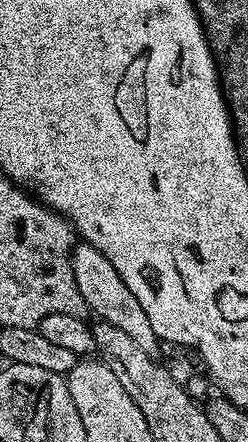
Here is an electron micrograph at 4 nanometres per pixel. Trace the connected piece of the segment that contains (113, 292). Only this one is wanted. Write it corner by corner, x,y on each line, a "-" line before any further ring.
85,241
73,245
72,267
74,280
84,297
85,307
89,311
93,310
99,321
114,324
114,328
122,328
122,332
126,332
126,336
130,336
130,340
134,340
134,344
142,348
142,352
155,355
156,349
161,349
162,343
157,338
154,328
150,328
150,320
146,320
146,312
142,312
142,304
138,304
134,292
130,292
130,288
122,284
122,276
118,276
114,264
110,264
110,260
106,260
106,256
98,252
98,248

